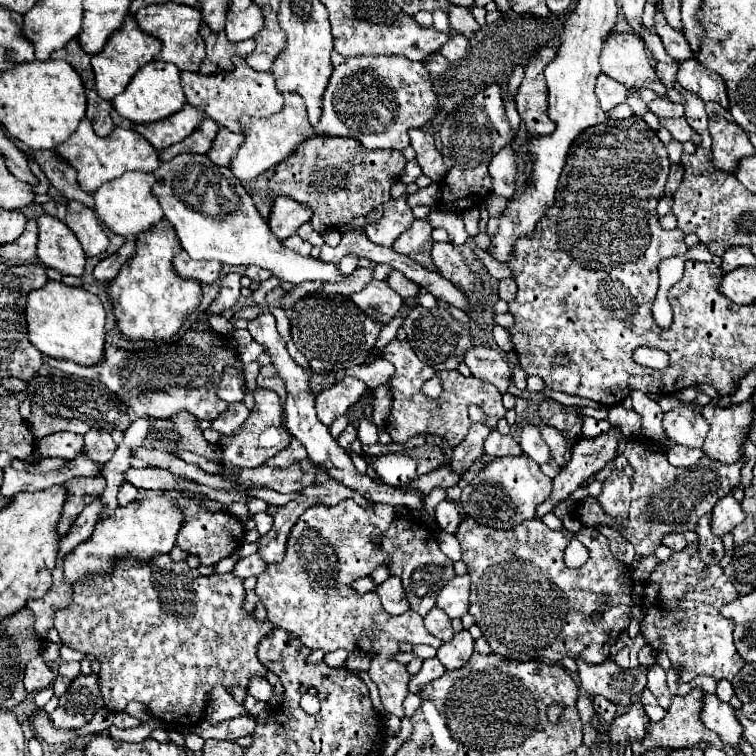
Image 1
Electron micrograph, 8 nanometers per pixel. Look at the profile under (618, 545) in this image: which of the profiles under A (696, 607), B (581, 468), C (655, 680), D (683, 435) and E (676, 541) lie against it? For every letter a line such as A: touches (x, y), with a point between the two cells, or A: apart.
A: apart
B: apart
C: apart
D: apart
E: apart

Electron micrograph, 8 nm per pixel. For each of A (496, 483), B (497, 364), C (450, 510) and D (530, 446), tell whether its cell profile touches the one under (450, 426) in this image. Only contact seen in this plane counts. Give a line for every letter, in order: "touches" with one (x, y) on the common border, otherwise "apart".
A: apart
B: touches (489, 382)
C: apart
D: apart

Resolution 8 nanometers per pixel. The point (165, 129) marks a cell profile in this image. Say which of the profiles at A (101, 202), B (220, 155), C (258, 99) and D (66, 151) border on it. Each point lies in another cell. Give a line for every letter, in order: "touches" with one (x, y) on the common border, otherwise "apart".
A: apart
B: apart
C: touches (197, 108)
D: touches (145, 139)

